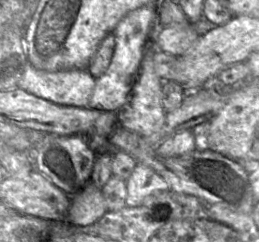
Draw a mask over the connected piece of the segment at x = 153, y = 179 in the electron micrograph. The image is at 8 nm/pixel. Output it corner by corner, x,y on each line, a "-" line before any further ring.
137,163
126,181
128,207
141,206
154,192
171,191
167,182
150,167

